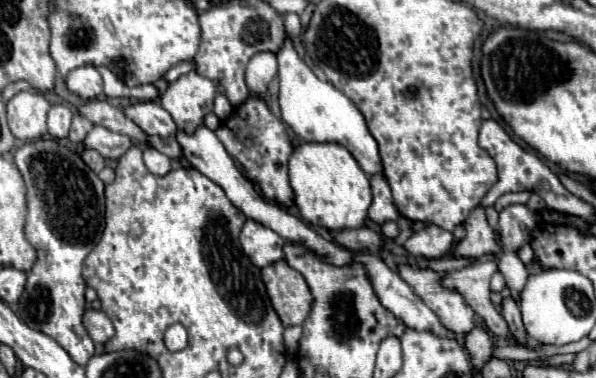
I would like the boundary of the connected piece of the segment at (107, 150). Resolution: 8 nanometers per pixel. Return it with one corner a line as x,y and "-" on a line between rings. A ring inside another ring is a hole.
94,127
84,139
84,147
98,151
104,159
118,159
124,151
128,151
128,147
132,147
132,139
108,131
106,127

